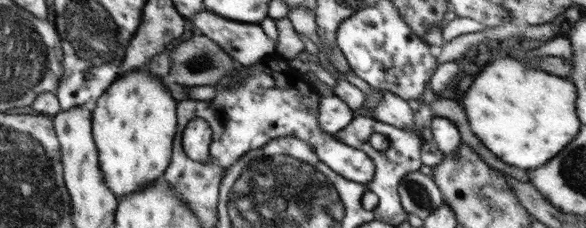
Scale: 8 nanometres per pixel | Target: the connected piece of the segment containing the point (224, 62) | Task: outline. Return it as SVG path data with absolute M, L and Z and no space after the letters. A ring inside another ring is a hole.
M203 34L194 35L188 41L171 48L170 60L170 75L178 85L185 88L198 85L214 86L226 75L230 75L230 71L235 71L241 66Z

